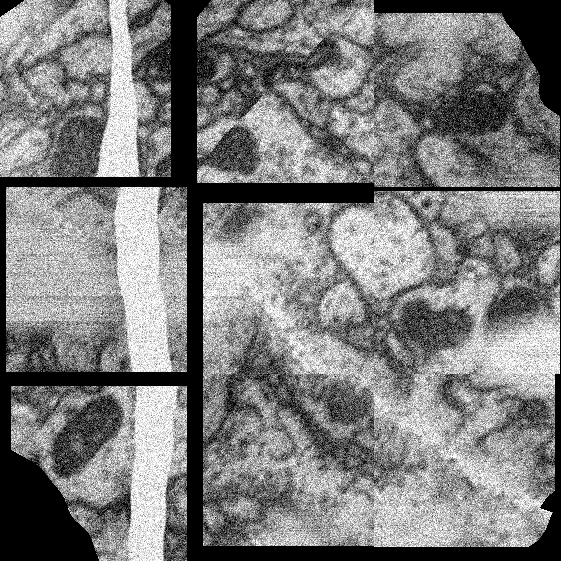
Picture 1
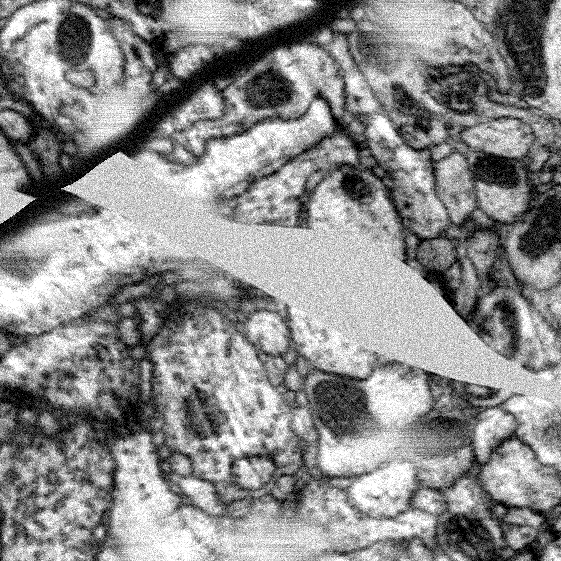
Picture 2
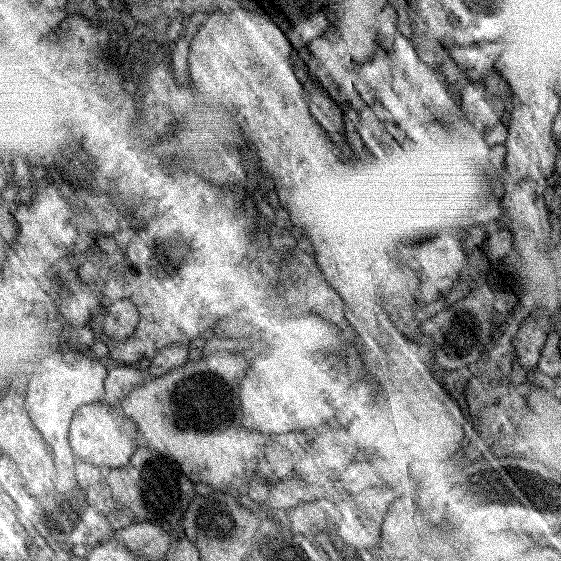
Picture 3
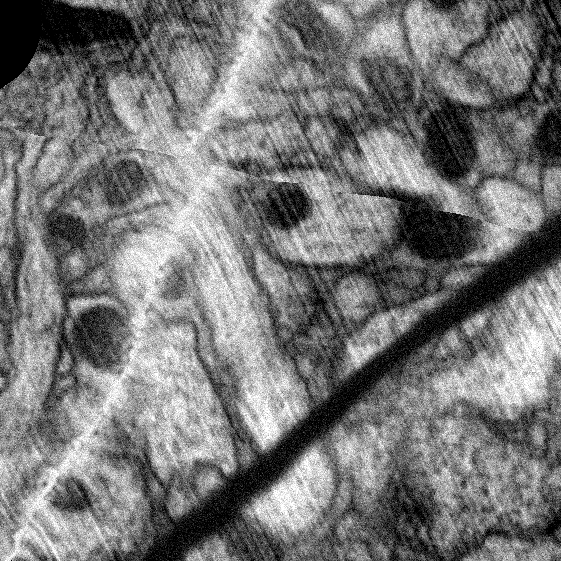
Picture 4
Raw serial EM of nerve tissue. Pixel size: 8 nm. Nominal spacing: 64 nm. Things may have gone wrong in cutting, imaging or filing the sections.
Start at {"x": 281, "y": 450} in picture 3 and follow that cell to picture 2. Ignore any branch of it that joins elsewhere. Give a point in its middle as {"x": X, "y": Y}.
{"x": 435, "y": 255}

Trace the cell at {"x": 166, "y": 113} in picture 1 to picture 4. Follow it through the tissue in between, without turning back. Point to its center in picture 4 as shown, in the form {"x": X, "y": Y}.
{"x": 96, "y": 280}

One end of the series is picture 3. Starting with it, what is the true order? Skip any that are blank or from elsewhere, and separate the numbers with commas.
3, 4, 2, 1

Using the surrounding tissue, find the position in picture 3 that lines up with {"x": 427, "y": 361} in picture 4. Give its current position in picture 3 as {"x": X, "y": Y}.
{"x": 137, "y": 225}

